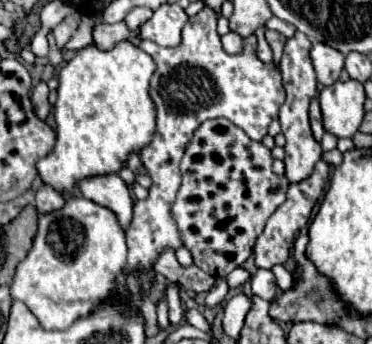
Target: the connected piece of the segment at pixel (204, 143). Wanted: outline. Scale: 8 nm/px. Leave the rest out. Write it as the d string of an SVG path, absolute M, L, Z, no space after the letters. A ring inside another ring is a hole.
M216 118L200 124L196 134L186 146L184 158L180 160L182 186L176 194L172 206L172 218L176 220L182 244L192 252L194 264L214 278L226 278L234 268L242 266L254 250L258 236L264 230L264 222L274 214L274 210L284 202L288 180L272 170L272 154L262 142L250 140L244 130L228 122L226 118Z

